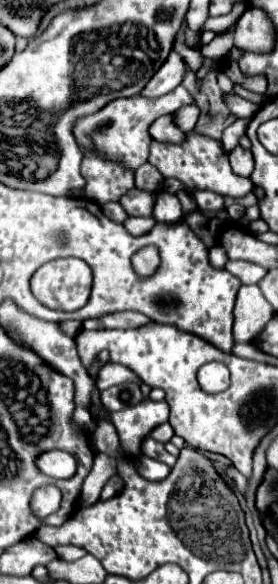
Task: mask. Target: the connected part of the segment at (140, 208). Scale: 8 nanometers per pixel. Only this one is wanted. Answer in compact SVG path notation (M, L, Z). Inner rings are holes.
M132 189L132 193L126 193L120 199L120 205L132 217L152 217L154 203L156 203L156 195L148 191L140 191L140 189Z

